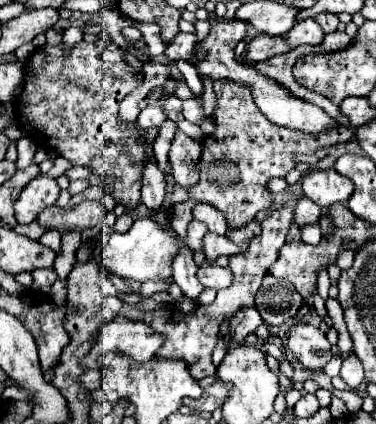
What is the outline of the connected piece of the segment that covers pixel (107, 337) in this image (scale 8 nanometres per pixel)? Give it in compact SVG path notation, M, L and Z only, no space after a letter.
M118 315L102 327L102 335L84 357L82 367L96 369L98 357L108 353L122 353L138 363L144 363L156 355L160 343L164 343L164 337L156 335L156 331L148 329L142 321L132 321Z

